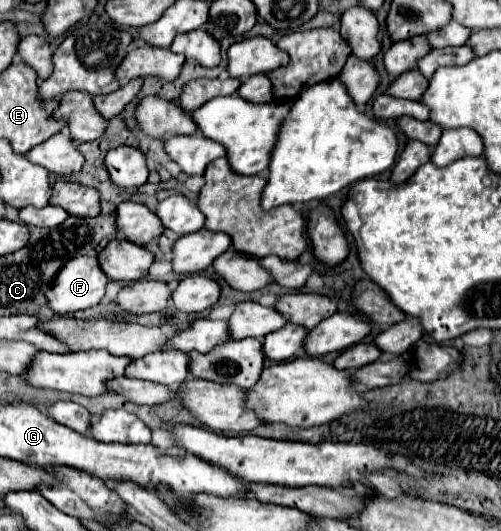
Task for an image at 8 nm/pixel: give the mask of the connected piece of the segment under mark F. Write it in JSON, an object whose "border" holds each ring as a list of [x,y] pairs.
{"border":[[[97,254],[77,256],[63,266],[63,272],[59,272],[59,280],[55,280],[55,288],[47,292],[49,306],[57,314],[97,306],[105,296],[105,288],[109,282],[111,278],[101,270]]]}

